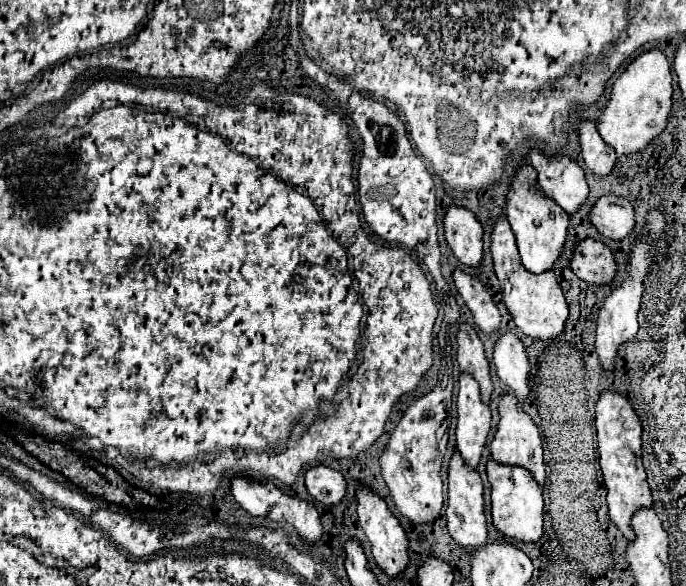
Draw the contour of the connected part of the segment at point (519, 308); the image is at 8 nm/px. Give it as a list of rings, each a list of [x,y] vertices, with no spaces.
[[[501,217],[495,223],[493,229],[493,243],[491,243],[491,255],[493,255],[493,265],[495,265],[495,273],[497,279],[503,287],[503,301],[515,321],[515,325],[529,337],[533,339],[541,339],[541,341],[549,341],[559,337],[565,331],[565,321],[567,321],[567,303],[563,297],[563,291],[555,279],[553,271],[545,271],[545,273],[531,273],[523,267],[521,259],[519,259],[519,251],[515,245],[515,235],[509,227],[509,221],[505,217]]]

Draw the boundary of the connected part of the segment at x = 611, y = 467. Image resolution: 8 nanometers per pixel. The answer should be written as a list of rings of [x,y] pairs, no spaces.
[[[603,393],[597,401],[595,409],[597,423],[597,443],[599,443],[599,463],[607,487],[607,505],[609,517],[619,527],[619,531],[627,537],[629,543],[635,541],[635,531],[631,527],[631,519],[641,509],[653,507],[653,495],[647,485],[647,473],[641,457],[641,423],[629,401],[617,393]]]

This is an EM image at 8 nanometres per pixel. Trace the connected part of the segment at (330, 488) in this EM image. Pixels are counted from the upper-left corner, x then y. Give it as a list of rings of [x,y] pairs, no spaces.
[[[323,465],[307,471],[305,485],[307,485],[307,491],[317,501],[321,501],[323,505],[339,503],[345,497],[345,491],[347,491],[345,477],[339,471],[323,467]]]

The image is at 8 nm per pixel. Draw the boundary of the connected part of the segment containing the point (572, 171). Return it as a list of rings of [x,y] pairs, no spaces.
[[[531,151],[531,165],[537,171],[537,181],[543,193],[553,199],[565,213],[573,215],[585,205],[589,185],[583,169],[569,157],[549,159],[539,151]]]

